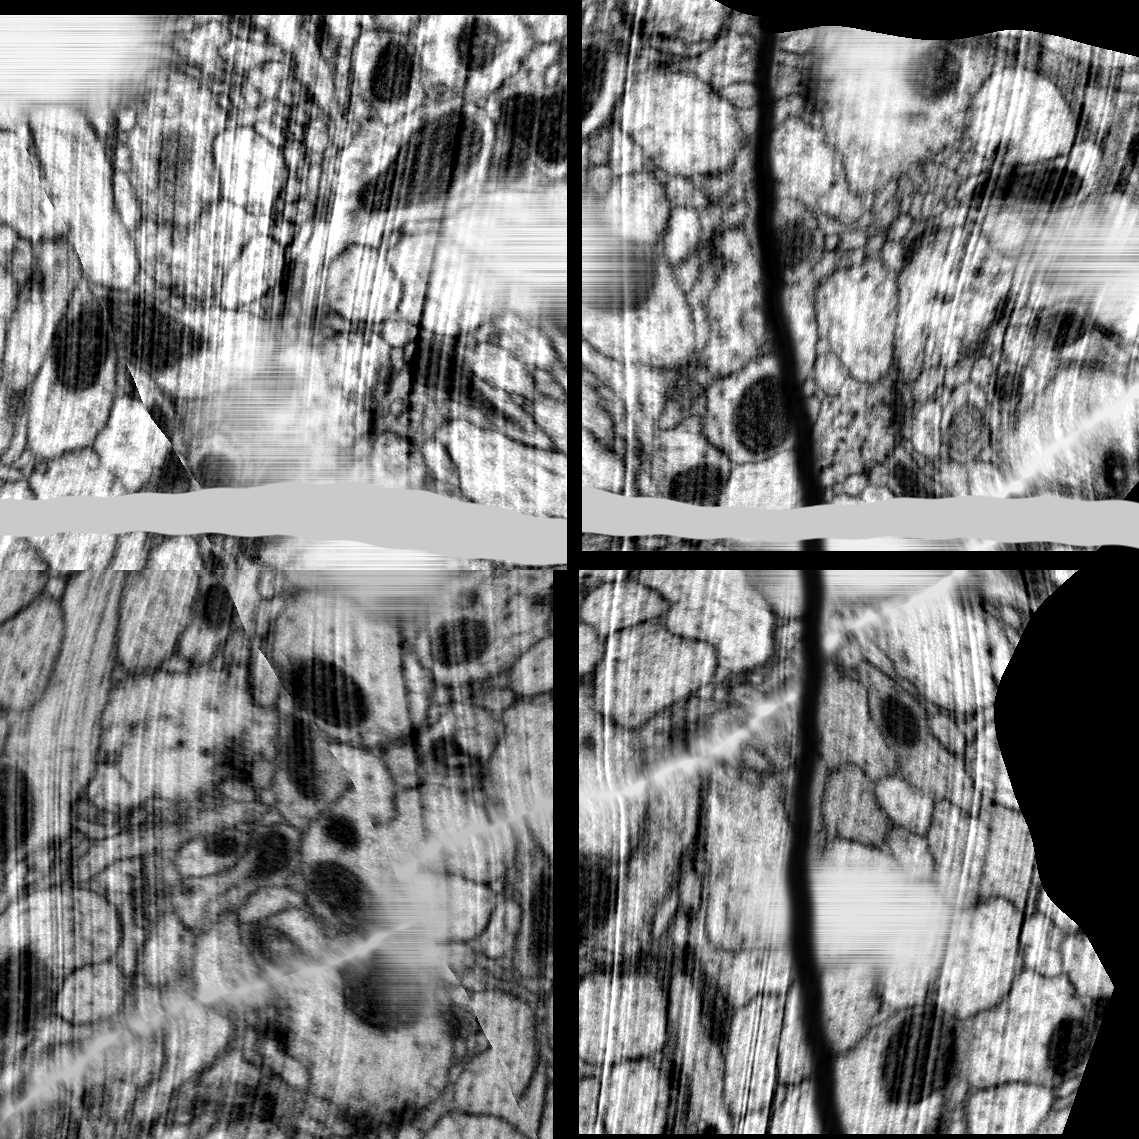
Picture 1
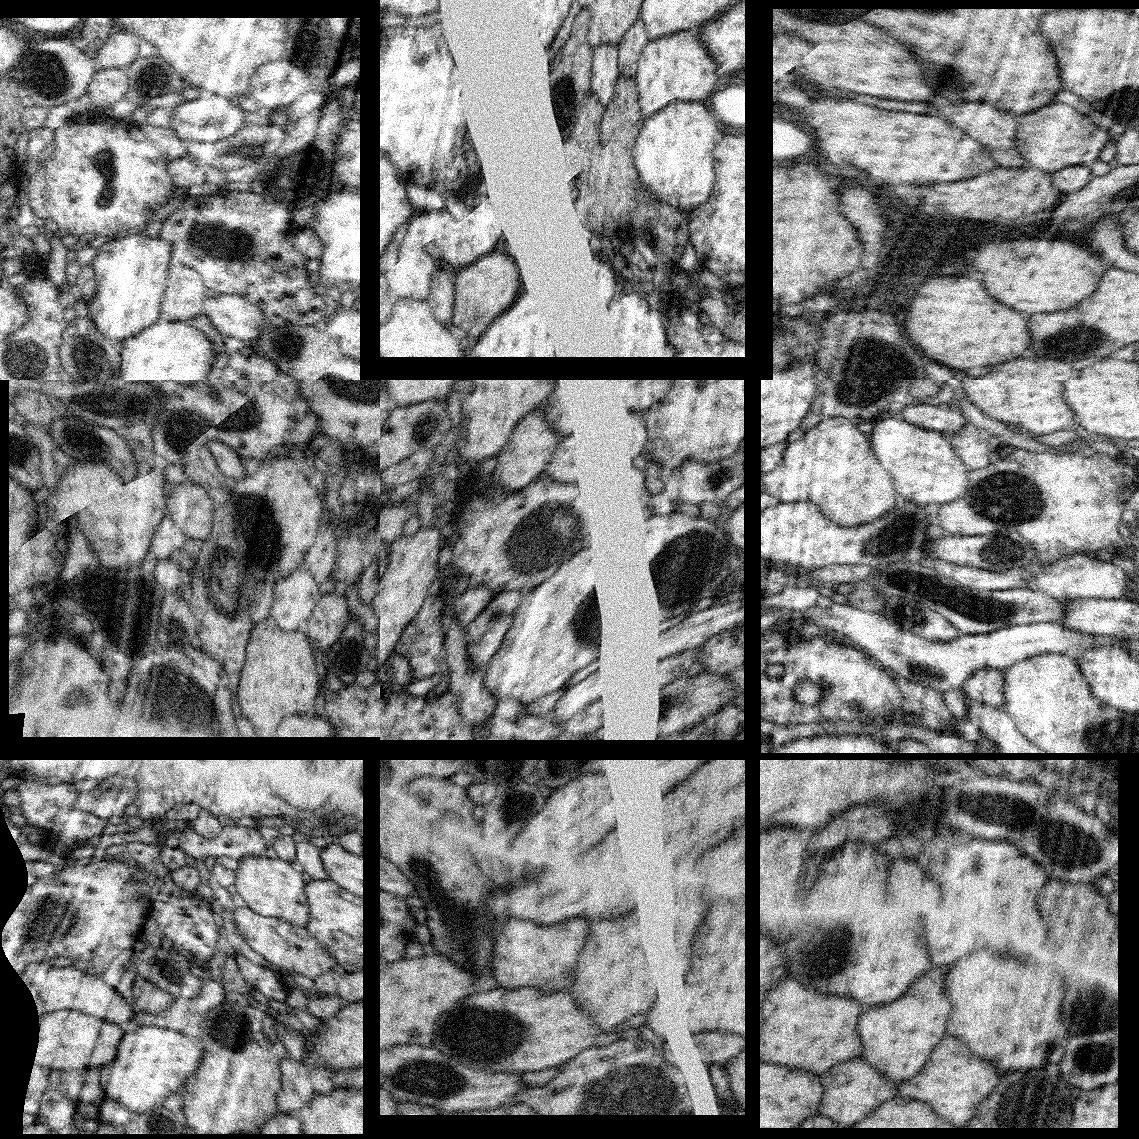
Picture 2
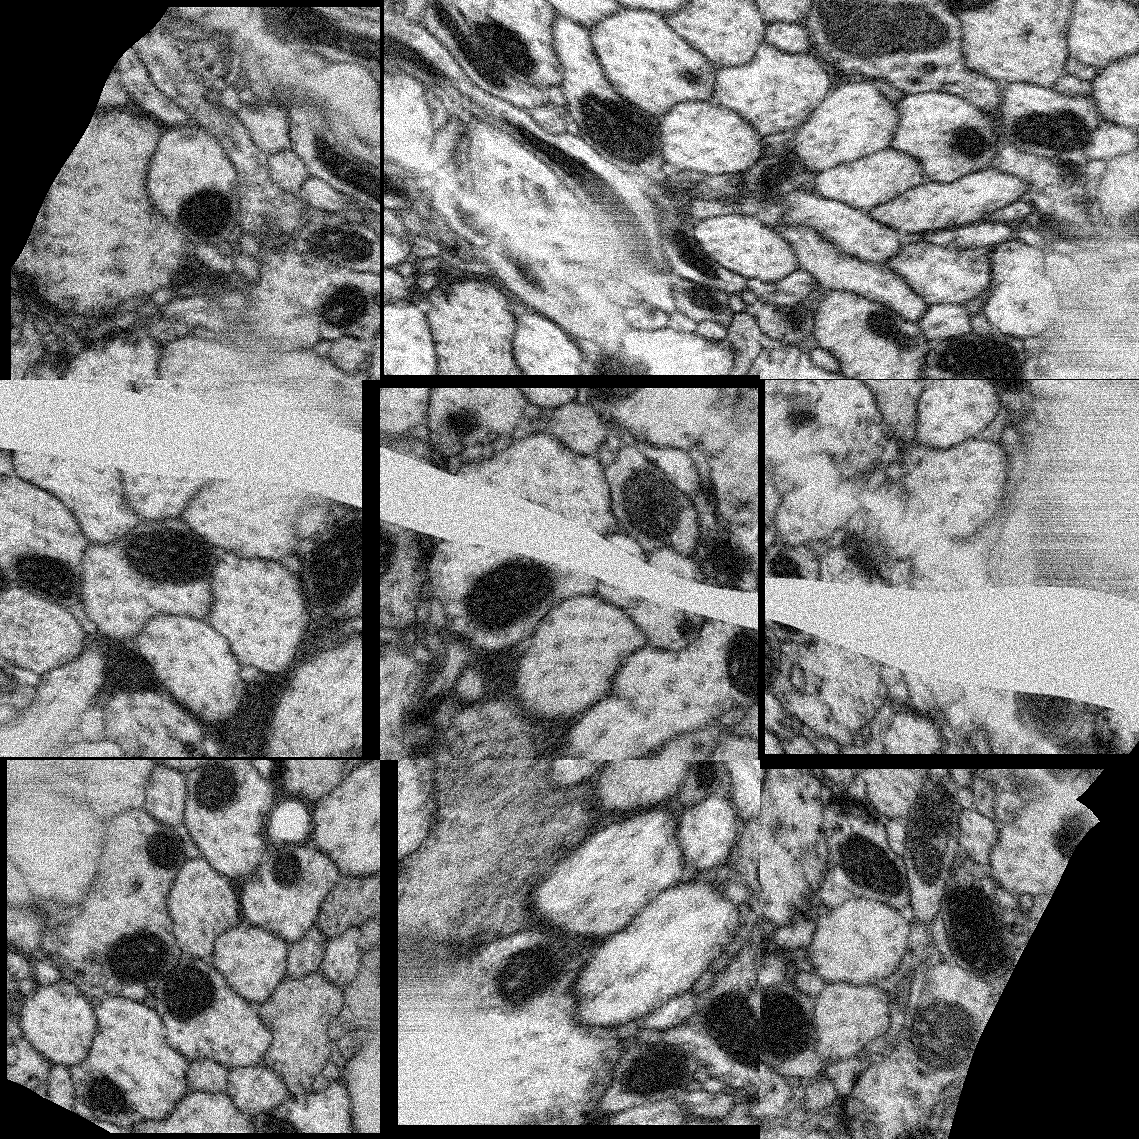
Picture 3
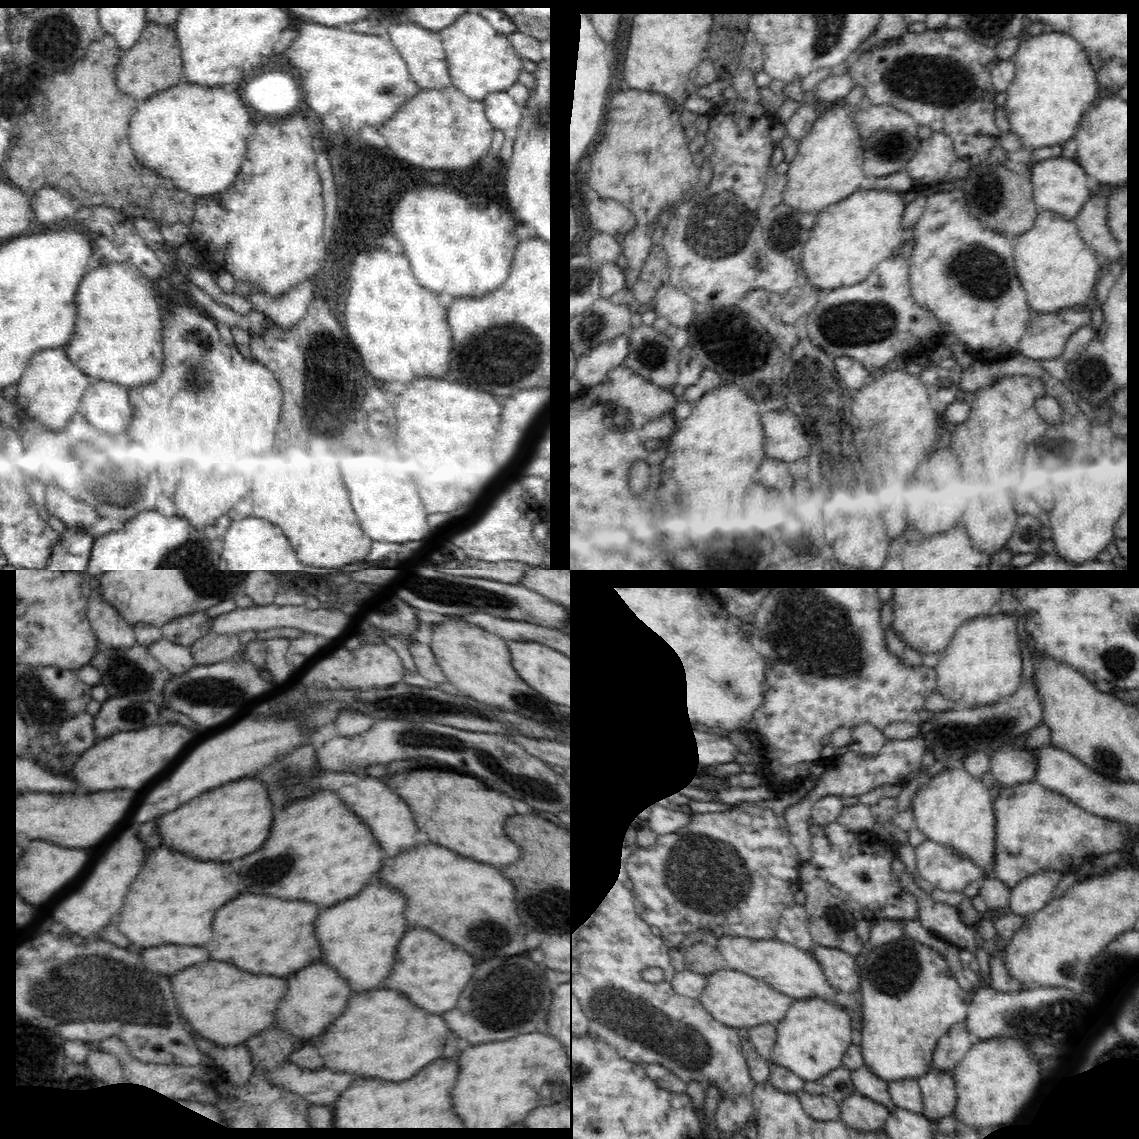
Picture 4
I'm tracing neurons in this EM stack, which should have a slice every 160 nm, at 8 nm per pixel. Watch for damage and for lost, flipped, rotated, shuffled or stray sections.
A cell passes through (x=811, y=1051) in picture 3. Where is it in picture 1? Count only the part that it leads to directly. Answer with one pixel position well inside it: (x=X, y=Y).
(x=826, y=372)

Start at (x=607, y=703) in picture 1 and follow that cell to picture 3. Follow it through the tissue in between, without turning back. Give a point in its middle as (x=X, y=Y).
(x=577, y=649)

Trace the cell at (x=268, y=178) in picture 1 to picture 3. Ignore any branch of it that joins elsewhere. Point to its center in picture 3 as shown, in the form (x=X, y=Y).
(x=1021, y=305)

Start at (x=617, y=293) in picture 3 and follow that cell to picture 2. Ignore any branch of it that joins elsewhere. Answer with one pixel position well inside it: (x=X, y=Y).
(x=662, y=673)

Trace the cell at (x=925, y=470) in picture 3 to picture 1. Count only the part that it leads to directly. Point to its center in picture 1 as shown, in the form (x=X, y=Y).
(x=448, y=290)

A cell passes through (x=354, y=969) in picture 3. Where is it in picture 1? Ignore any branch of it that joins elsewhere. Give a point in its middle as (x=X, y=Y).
(x=904, y=806)

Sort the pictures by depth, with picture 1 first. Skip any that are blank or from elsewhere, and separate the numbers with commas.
1, 2, 4, 3

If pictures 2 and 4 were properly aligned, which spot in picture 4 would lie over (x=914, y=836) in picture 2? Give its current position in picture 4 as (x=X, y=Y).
(x=387, y=765)

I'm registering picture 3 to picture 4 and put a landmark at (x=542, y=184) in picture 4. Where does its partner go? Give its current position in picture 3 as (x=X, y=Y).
(x=83, y=657)

